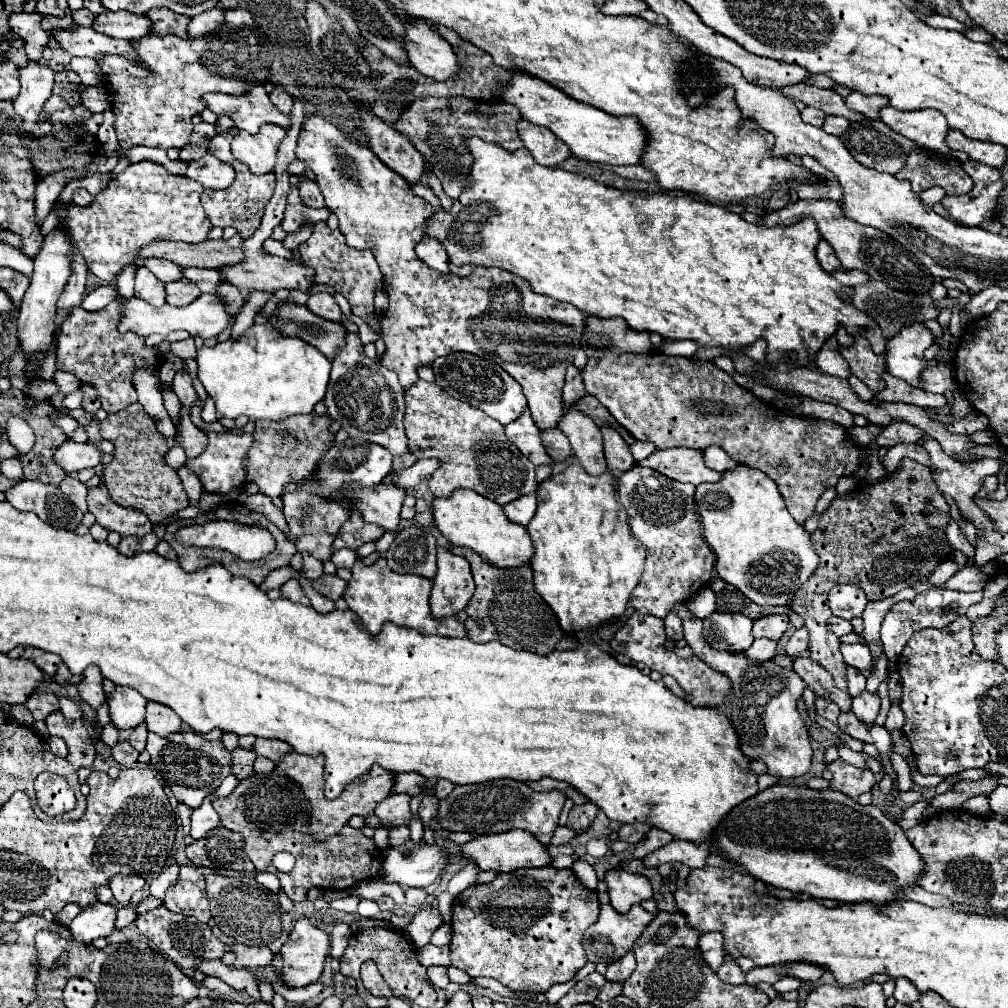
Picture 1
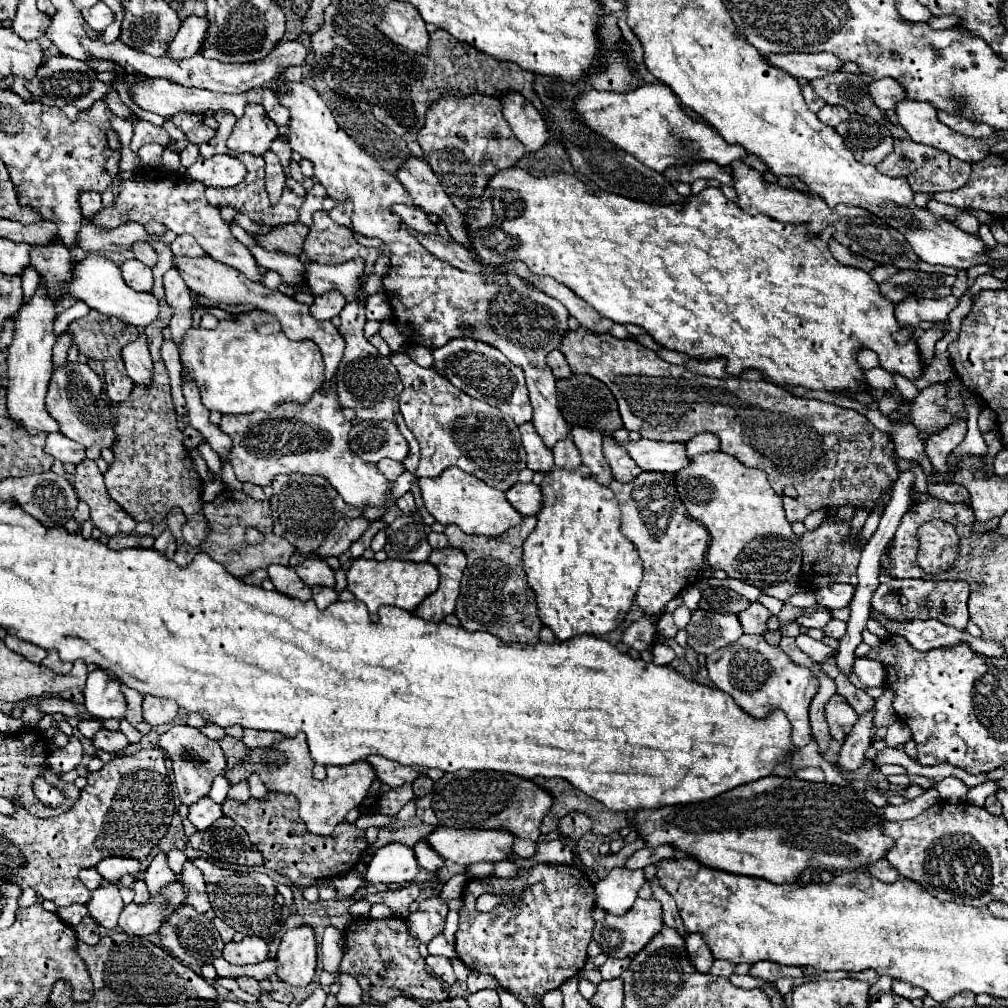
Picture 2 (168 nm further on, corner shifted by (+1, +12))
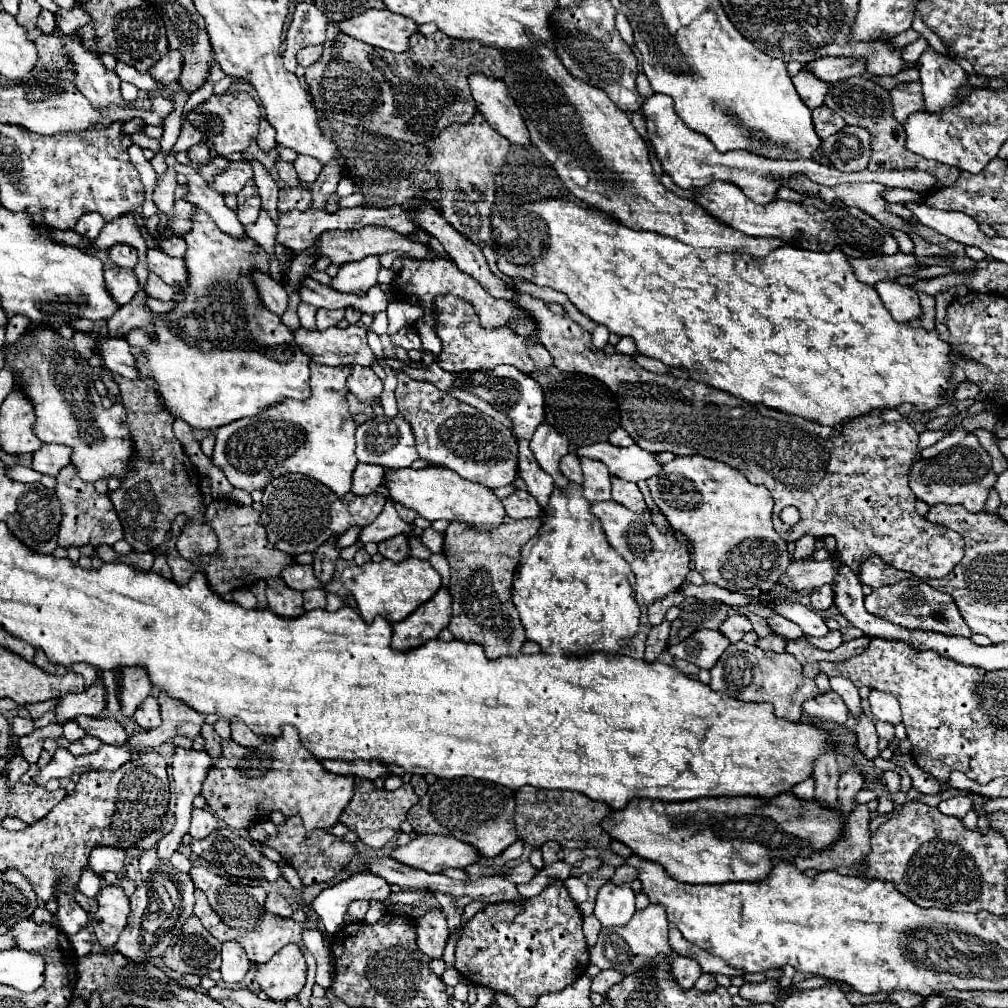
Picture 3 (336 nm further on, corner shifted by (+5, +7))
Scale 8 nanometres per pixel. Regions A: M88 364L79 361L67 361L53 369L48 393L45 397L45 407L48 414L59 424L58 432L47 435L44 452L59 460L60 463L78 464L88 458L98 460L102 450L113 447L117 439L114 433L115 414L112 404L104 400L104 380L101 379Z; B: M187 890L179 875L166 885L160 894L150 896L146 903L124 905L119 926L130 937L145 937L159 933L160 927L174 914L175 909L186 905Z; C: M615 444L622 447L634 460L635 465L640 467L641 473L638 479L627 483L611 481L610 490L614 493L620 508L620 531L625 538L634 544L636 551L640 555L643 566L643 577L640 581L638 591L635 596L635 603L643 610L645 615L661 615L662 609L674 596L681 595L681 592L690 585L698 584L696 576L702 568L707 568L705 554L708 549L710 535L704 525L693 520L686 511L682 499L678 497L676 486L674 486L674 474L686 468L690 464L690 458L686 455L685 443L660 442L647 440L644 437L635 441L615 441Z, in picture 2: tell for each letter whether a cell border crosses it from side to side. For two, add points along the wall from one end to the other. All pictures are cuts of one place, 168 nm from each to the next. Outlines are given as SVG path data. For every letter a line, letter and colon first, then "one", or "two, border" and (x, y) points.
A: two, border (59, 431), (77, 441), (84, 448), (86, 457)
B: one
C: two, border (641, 471), (660, 471), (673, 475)

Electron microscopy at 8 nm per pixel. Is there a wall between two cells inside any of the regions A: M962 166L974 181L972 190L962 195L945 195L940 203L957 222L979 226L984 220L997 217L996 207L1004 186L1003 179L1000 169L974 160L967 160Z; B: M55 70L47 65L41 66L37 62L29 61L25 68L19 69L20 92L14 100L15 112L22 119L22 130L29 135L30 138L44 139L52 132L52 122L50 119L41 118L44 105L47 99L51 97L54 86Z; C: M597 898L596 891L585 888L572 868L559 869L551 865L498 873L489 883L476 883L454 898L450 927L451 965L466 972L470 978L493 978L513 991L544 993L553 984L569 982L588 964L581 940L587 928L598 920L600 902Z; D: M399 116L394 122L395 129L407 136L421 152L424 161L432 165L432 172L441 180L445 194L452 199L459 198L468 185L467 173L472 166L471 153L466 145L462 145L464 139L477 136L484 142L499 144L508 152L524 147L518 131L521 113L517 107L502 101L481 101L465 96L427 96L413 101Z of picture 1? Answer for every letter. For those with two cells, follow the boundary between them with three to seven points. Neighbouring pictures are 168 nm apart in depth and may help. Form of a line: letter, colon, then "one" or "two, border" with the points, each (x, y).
A: one
B: one
C: one
D: one

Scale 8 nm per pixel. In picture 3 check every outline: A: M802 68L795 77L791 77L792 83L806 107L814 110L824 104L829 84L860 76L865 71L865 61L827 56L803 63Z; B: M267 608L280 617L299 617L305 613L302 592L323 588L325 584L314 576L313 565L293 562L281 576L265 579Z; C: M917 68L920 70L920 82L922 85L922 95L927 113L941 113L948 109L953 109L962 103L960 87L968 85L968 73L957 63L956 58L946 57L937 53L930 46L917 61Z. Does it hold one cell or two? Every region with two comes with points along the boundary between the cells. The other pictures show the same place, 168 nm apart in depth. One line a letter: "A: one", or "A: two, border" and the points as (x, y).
A: two, border (802, 69), (810, 72), (819, 80), (829, 83)
B: two, border (281, 575), (281, 578), (291, 588), (301, 592)
C: one

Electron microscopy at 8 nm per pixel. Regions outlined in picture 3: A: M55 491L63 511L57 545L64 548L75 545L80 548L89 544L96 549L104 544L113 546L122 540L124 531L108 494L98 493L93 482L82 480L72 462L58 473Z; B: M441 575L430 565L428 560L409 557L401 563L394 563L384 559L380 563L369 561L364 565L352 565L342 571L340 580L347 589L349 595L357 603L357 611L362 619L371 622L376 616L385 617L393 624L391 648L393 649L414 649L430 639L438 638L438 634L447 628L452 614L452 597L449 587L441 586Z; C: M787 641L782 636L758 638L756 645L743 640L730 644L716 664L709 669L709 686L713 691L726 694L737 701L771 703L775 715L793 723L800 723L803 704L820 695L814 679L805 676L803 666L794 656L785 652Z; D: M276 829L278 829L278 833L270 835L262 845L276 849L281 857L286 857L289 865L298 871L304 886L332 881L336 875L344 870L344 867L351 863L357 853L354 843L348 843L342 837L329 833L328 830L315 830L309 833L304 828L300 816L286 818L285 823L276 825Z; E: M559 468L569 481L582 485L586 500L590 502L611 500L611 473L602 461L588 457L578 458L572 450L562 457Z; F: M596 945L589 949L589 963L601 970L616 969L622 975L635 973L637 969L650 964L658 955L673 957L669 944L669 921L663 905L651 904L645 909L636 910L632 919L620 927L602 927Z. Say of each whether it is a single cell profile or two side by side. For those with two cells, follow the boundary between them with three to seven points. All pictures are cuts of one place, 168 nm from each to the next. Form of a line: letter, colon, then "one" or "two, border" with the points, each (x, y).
A: one
B: two, border (440, 585), (432, 596), (412, 612), (401, 620), (392, 623)
C: two, border (755, 645), (774, 652), (784, 652)
D: one
E: two, border (579, 458), (582, 471), (582, 483)
F: one

